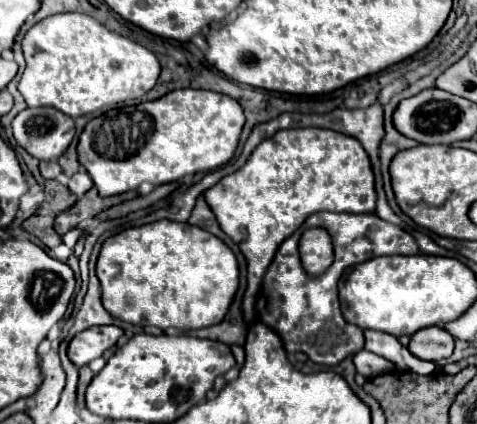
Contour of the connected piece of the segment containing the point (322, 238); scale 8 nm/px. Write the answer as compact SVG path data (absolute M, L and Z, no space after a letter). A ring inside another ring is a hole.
M309 228L301 234L299 240L299 252L301 252L301 262L303 268L319 276L323 274L331 262L333 262L333 246L331 246L331 236L323 228Z

